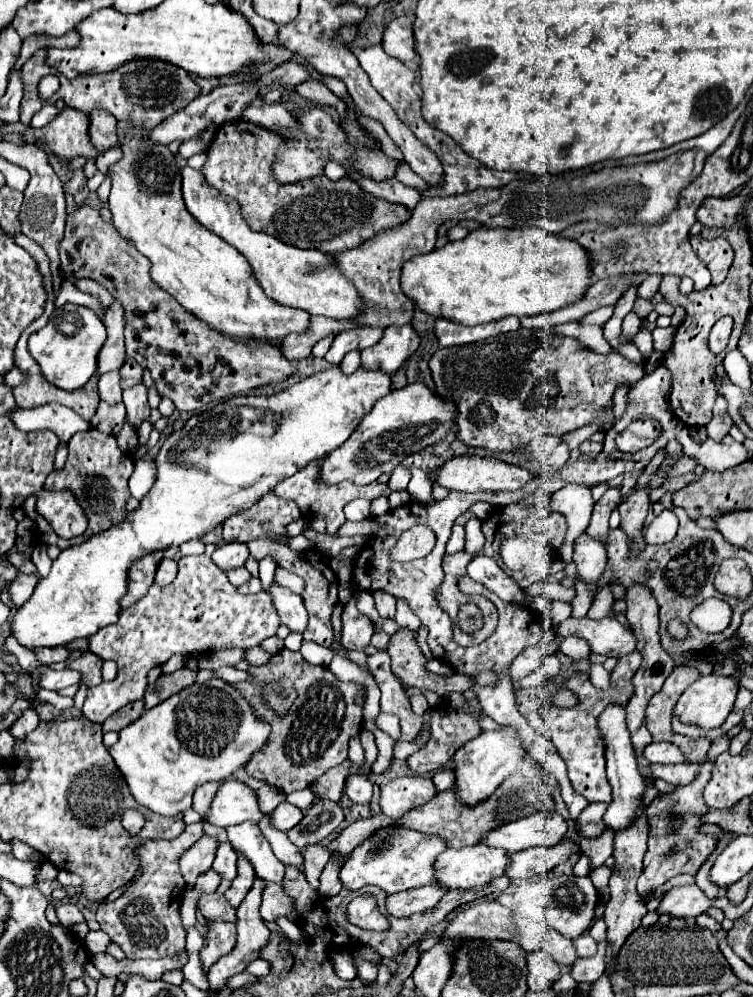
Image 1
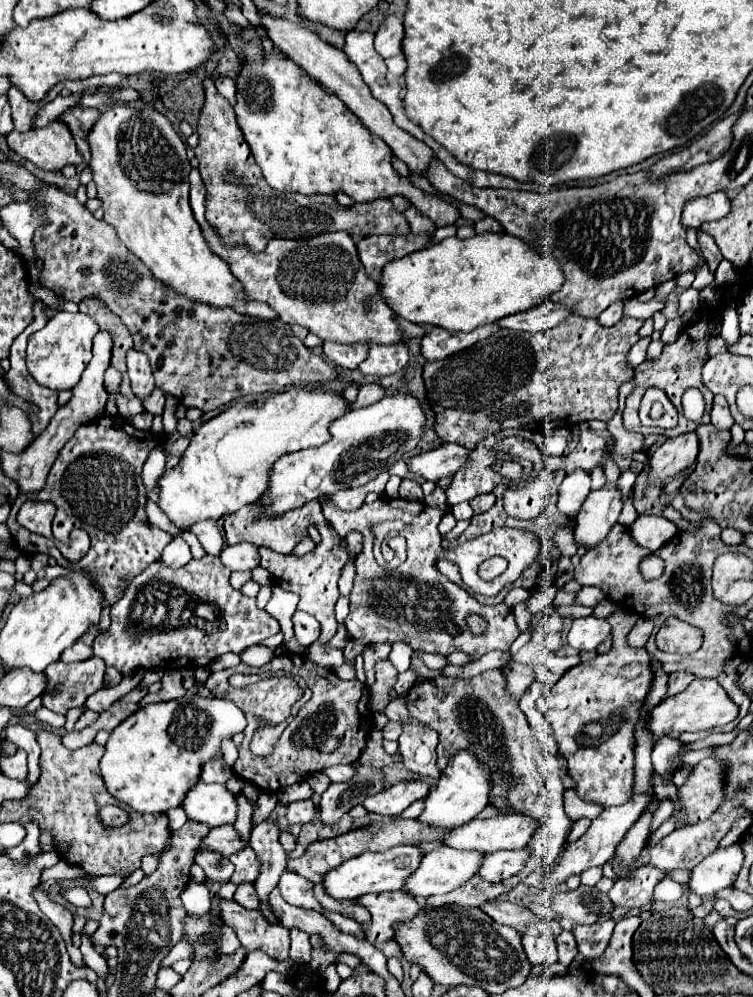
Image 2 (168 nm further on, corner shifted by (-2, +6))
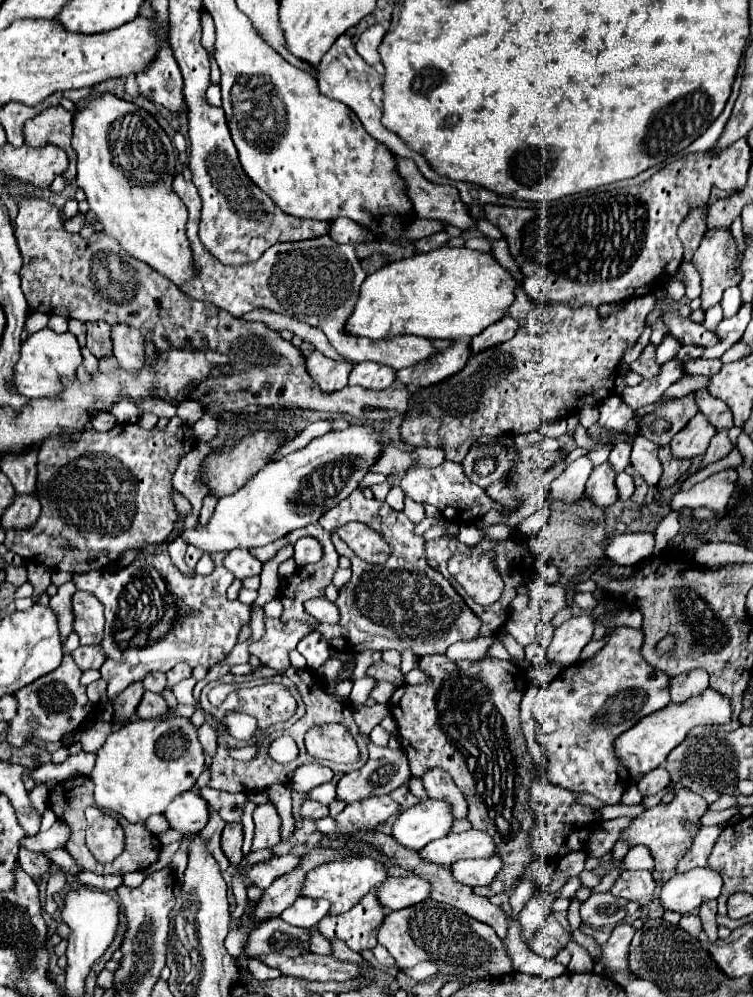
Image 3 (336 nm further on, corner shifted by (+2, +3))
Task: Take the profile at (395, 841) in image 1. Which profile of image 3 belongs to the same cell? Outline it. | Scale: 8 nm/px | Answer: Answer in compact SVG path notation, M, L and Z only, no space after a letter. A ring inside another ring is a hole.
M353 856L353 858L329 862L329 864L323 864L323 866L311 870L305 878L301 896L325 898L331 902L329 914L343 914L343 912L351 910L365 894L375 892L377 886L381 886L381 882L385 882L385 878L389 878L389 874L387 874L387 868L383 862L379 862L371 856Z

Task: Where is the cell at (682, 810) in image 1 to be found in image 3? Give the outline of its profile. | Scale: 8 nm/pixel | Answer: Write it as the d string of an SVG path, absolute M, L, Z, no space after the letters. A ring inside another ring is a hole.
M627 870L615 880L615 886L611 888L613 896L633 900L639 906L649 904L653 900L653 892L655 880L647 870Z

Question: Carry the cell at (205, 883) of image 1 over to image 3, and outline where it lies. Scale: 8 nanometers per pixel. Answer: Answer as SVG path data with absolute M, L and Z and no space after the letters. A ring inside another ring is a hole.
M211 810L211 816L209 816L209 822L207 822L207 826L201 830L201 838L203 838L203 842L205 842L205 846L207 846L207 850L213 854L213 858L217 860L217 864L219 864L219 868L221 868L221 872L225 872L227 868L229 868L229 860L225 858L225 854L221 852L221 846L219 846L219 836L221 836L221 830L225 828L225 822L221 820L221 816L215 812L215 810Z

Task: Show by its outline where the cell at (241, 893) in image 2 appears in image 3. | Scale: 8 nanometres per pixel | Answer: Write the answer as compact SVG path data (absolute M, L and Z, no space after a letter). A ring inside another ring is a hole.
M316 928L308 929L310 933L310 950L316 954L328 956L331 954L331 944Z

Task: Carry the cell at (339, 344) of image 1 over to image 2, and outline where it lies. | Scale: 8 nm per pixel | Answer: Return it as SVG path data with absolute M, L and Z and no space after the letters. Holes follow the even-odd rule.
M323 343L323 353L343 369L357 369L367 355L367 347L345 347L339 343Z

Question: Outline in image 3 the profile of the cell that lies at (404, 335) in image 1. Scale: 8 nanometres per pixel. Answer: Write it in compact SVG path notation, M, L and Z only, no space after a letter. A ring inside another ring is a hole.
M361 362L355 364L349 376L349 384L359 384L363 388L383 390L395 382L395 370L389 366L381 366L377 362Z

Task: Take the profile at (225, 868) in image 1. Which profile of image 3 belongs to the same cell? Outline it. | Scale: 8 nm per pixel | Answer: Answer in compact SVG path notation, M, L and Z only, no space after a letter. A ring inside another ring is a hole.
M273 856L269 860L249 866L243 876L249 884L265 890L275 878L291 872L297 866L297 862L299 862L299 858L295 858L295 856Z

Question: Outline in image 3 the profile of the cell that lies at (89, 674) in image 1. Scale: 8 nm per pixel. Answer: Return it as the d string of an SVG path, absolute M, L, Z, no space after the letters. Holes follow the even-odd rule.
M67 654L63 658L61 666L57 670L53 670L53 674L45 674L45 678L37 678L37 682L33 682L33 686L25 686L25 690L19 690L15 694L19 700L19 712L11 720L9 730L7 730L9 744L23 746L25 740L29 738L29 734L39 736L49 742L59 742L65 732L79 728L83 718L93 712L93 706L85 694L85 686L81 684L81 674L83 672L75 666L71 656ZM31 716L35 716L39 720L37 730L29 730L29 726L27 726L27 718L31 718Z

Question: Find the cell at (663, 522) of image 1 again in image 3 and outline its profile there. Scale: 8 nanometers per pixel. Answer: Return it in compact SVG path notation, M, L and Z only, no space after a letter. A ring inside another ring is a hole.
M631 532L615 536L607 546L607 556L621 566L635 566L647 560L655 548L653 532Z

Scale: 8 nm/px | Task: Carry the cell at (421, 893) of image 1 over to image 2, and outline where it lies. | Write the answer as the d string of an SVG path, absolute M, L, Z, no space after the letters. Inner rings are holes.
M391 891L381 895L363 895L357 899L371 913L371 923L361 923L363 935L369 943L379 945L393 937L393 923L401 919L413 919L421 909L417 899L409 899L405 891Z

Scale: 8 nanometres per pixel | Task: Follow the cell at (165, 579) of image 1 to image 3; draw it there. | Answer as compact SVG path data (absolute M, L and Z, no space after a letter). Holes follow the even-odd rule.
M175 538L175 540L169 544L169 556L171 556L173 564L175 564L175 566L177 566L181 572L191 574L191 570L189 570L189 568L185 566L185 562L183 562L185 550L187 550L187 542L185 542L183 538Z

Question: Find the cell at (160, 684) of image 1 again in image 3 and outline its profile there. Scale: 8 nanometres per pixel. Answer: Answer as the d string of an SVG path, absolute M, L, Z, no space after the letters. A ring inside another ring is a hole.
M145 692L141 704L137 706L137 716L139 718L161 718L169 712L169 706L161 694L155 692Z

